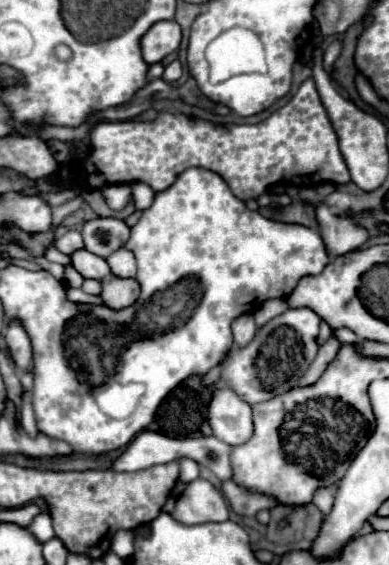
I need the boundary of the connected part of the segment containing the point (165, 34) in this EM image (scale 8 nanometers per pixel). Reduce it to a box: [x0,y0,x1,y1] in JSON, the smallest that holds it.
[142,20,182,64]

